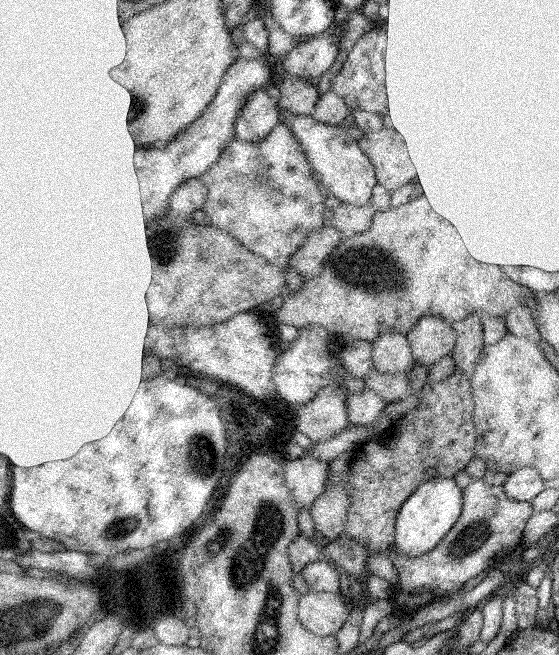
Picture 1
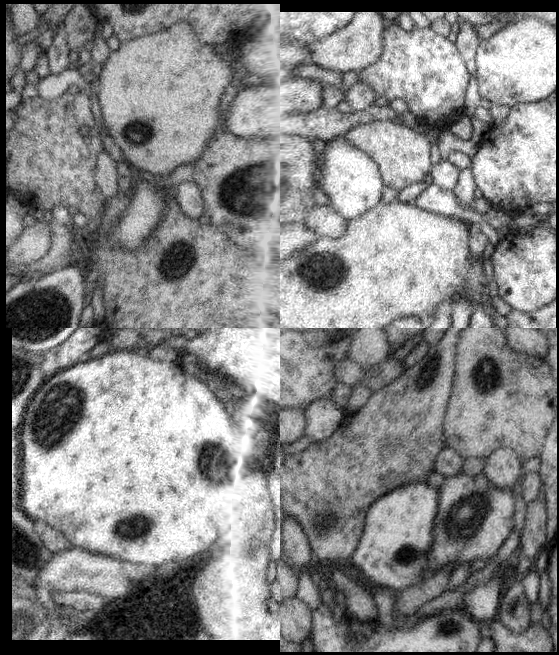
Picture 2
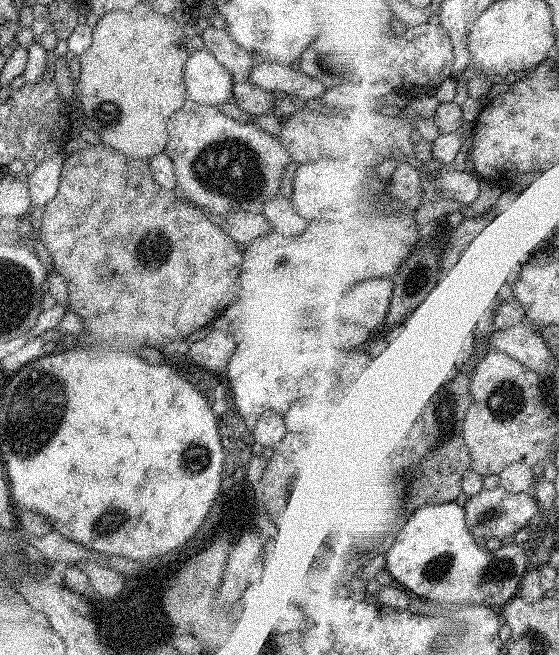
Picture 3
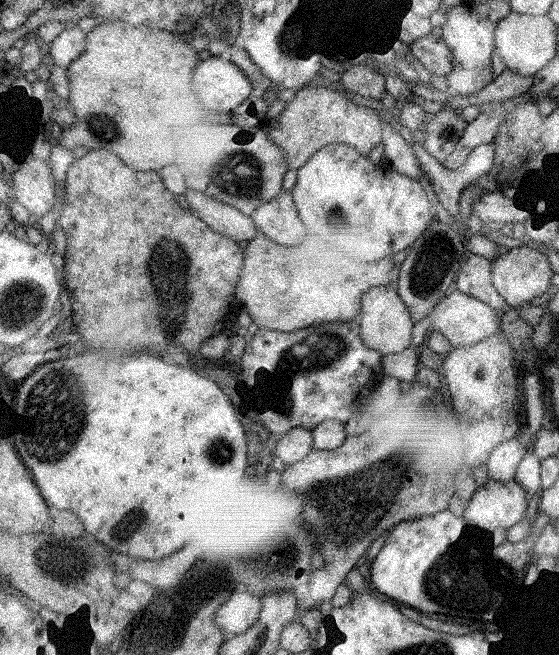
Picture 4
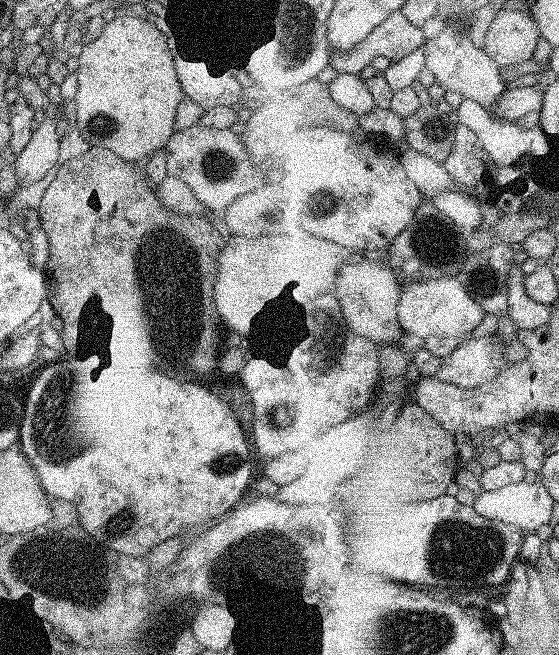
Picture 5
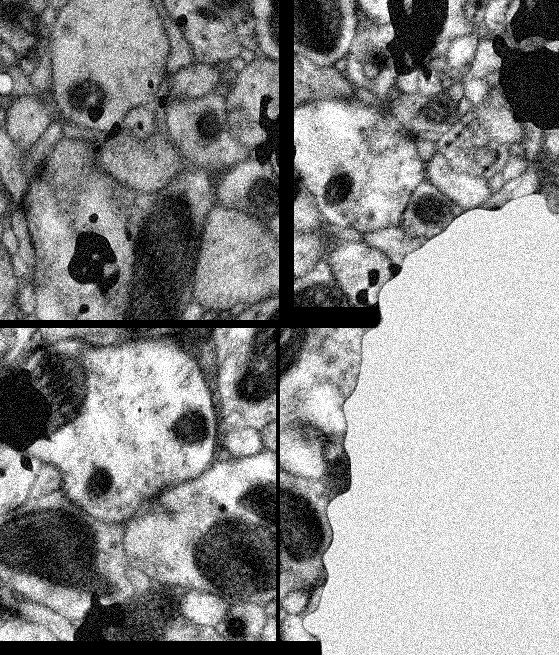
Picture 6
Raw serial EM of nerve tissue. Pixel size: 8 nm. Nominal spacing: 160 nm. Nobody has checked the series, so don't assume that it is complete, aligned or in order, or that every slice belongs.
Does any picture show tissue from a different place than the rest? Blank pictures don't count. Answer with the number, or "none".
none

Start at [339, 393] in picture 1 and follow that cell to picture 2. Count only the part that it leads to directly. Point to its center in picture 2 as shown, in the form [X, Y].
[282, 428]

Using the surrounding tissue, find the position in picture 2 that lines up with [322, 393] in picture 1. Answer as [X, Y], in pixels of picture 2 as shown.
[297, 386]

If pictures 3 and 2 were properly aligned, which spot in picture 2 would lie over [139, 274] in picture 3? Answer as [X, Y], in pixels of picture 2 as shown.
[159, 289]

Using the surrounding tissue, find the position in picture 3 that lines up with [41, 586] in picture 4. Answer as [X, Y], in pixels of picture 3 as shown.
[1, 574]

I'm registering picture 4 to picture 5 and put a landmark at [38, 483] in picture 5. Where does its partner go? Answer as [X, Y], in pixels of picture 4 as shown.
[35, 484]

